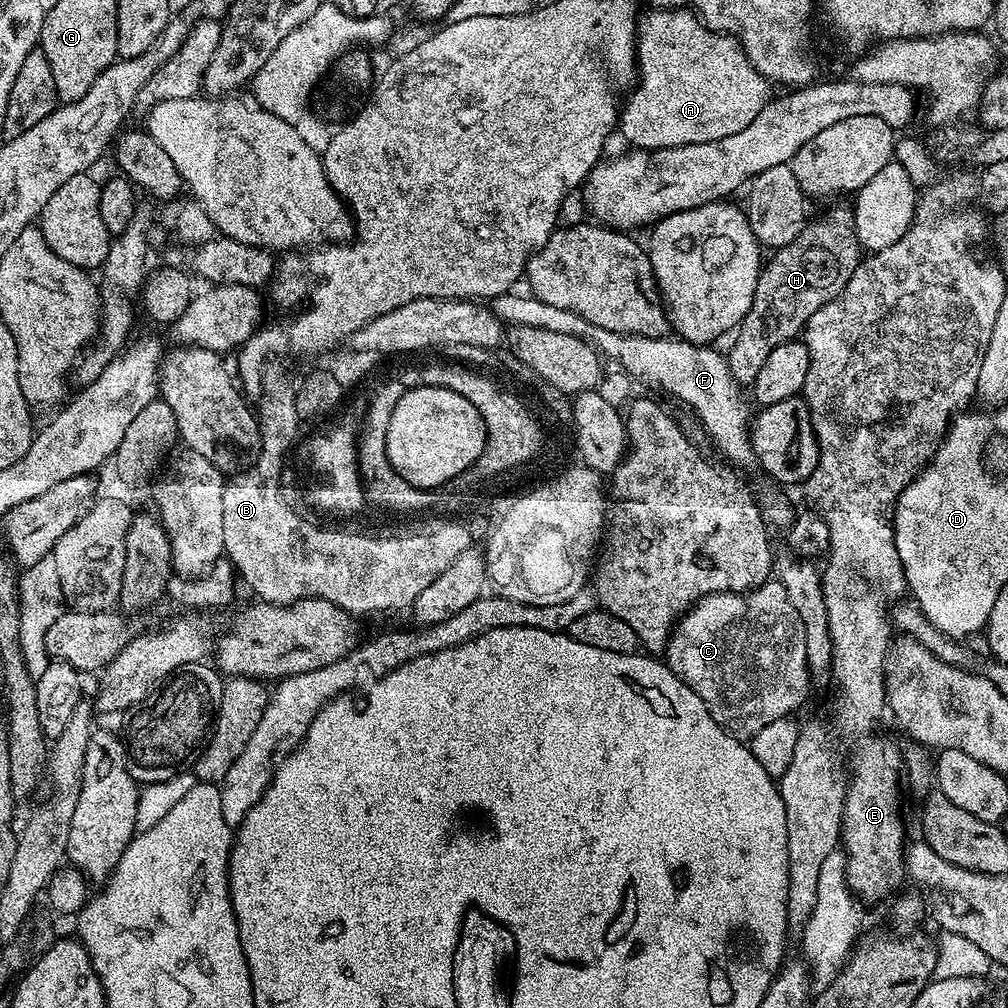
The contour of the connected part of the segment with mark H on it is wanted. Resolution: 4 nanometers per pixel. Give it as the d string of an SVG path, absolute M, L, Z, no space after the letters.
M832 208L817 224L804 226L796 240L775 249L760 269L754 302L746 318L735 329L736 341L726 352L730 374L741 386L751 386L766 358L777 346L797 339L809 318L830 302L850 282L862 259L853 222L854 210Z

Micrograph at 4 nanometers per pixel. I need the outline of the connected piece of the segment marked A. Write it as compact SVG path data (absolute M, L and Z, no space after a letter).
M666 8L663 10L648 10L648 13L641 15L638 20L638 31L636 34L636 62L638 65L638 79L631 89L632 97L623 101L618 121L619 135L624 135L629 140L631 147L636 150L651 150L653 148L673 148L674 146L686 146L698 142L718 142L718 138L730 138L730 134L738 134L738 130L746 130L758 114L773 99L773 85L750 62L745 54L744 47L740 45L733 36L727 36L725 32L716 32L707 28L695 12L687 8Z

